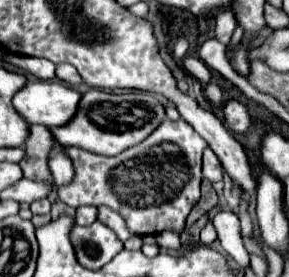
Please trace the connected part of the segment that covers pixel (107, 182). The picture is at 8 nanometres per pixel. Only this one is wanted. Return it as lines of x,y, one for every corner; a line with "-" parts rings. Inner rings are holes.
165,119
145,141
113,157
89,153
79,147
59,147
59,153
69,155
75,165
75,181
57,191
61,201
69,207
107,205
125,219
133,233
181,233
189,211
199,201
201,157
205,147
205,139
183,119

